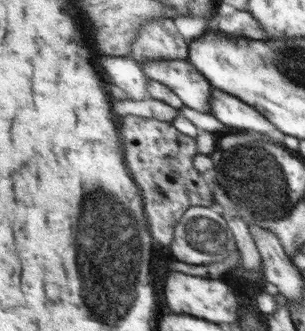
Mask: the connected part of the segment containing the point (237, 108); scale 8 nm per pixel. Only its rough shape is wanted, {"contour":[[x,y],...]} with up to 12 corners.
{"contour":[[213,87],[210,113],[233,129],[271,133],[252,105]]}

